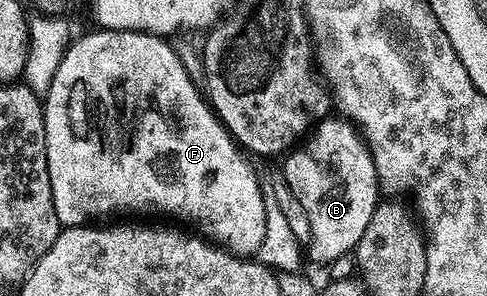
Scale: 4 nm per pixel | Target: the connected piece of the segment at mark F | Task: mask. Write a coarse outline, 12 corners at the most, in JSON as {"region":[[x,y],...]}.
{"region":[[75,37],[44,96],[63,227],[167,214],[239,256],[259,175],[165,37]]}

